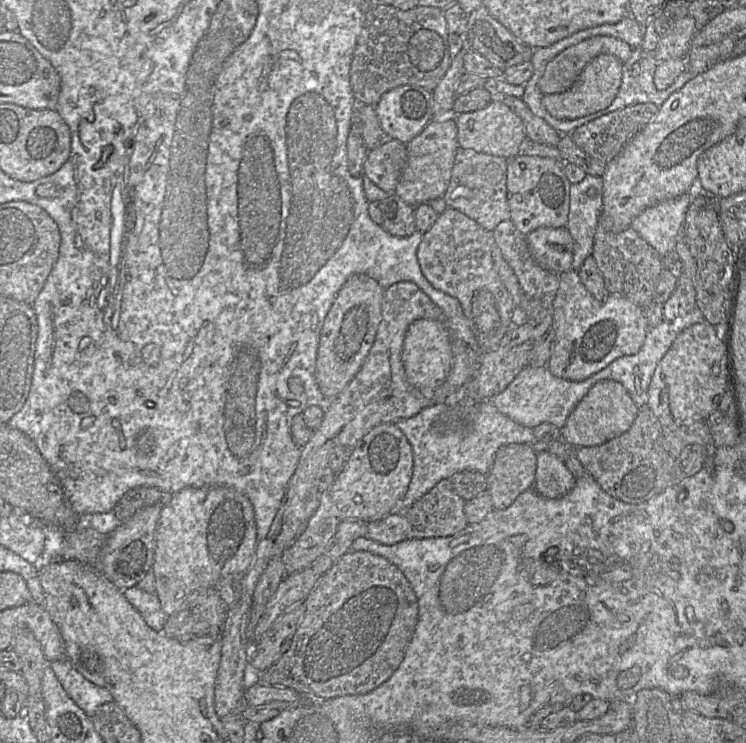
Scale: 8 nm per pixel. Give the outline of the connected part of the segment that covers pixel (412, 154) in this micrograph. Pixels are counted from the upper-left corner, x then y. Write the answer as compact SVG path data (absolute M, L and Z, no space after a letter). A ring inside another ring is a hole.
M449 115L442 121L431 120L406 144L407 158L394 194L414 208L430 200L443 198L458 147L454 115Z

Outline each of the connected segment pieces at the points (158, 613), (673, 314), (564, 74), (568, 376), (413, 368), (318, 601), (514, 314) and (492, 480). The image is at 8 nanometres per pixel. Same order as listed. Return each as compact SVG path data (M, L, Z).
M135 585L125 589L123 594L151 629L156 632L163 631L167 615L155 593L145 592Z
M677 268L677 284L669 299L663 305L663 321L672 321L689 313L696 306L696 293L691 279L679 272Z
M594 36L568 47L546 65L538 82L540 92L550 95L567 91L586 65L602 54L612 55L623 64L632 56L632 48L611 36Z
M569 270L567 272L563 272L558 275L558 278L559 278L559 286L556 292L554 293L553 300L551 303L551 309L550 309L550 312L553 317L553 341L552 341L552 346L550 350L549 360L547 363L547 368L552 375L568 380L568 381L582 381L590 377L591 375L601 371L602 369L607 367L611 362L613 362L615 359L622 356L634 355L640 350L644 342L646 333L648 332L648 325L646 322L643 309L641 309L639 306L637 306L635 303L628 300L627 298L624 298L621 296L614 296L611 294L608 294L603 301L597 301L585 289L585 287L581 283L578 271Z
M431 319L412 322L405 335L402 361L407 381L422 394L433 394L451 370L451 334L445 323Z
M348 551L315 584L304 601L305 613L289 648L266 670L257 684L286 687L324 699L365 694L386 681L403 661L418 619L417 597L404 574L382 556Z
M447 207L433 226L423 233L417 249L422 274L437 290L458 300L462 312L480 346L481 356L495 350L512 326L525 320L501 281L492 258L494 238L462 212Z
M509 444L498 449L486 476L493 509L508 508L522 492L533 488L536 454L531 444Z

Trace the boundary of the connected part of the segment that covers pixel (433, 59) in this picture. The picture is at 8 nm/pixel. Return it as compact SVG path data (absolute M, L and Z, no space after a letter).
M379 3L371 9L357 37L350 65L350 84L357 104L375 105L387 91L402 85L416 85L432 92L450 65L447 23L442 9L418 6L400 10Z

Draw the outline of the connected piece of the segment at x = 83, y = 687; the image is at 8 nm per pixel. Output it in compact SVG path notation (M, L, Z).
M67 659L53 661L50 666L67 695L88 717L102 704L113 701L107 689L84 678Z

